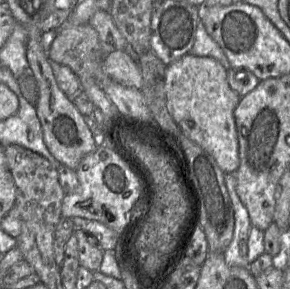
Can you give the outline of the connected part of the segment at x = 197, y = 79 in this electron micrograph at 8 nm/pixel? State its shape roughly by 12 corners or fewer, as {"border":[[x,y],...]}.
{"border":[[191,53],[165,72],[168,110],[224,173],[240,164],[227,70]]}

